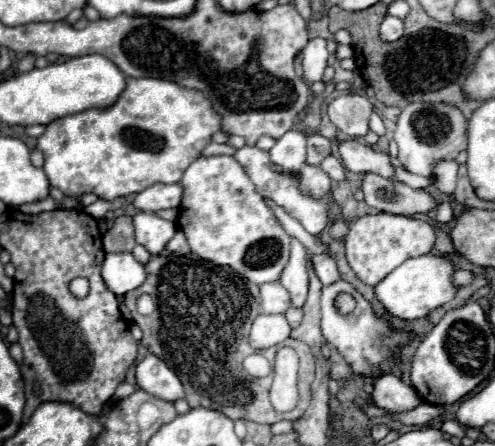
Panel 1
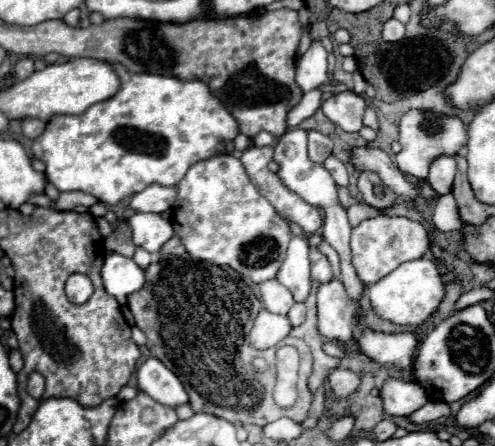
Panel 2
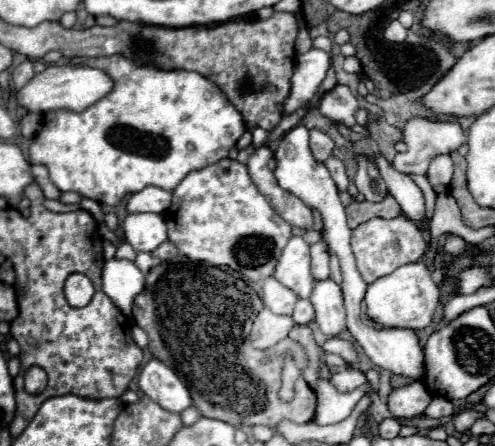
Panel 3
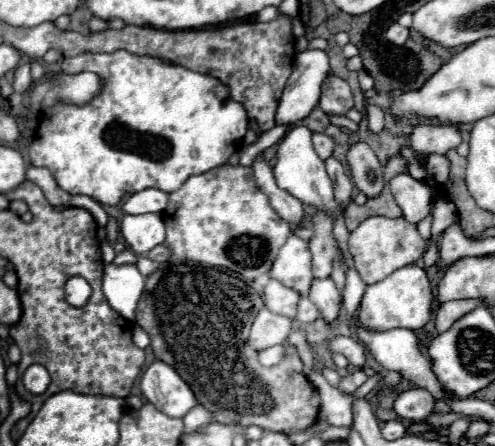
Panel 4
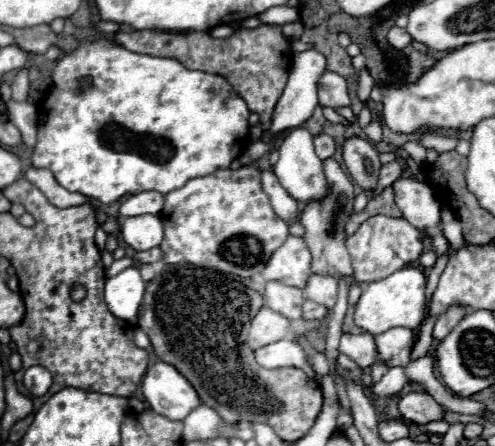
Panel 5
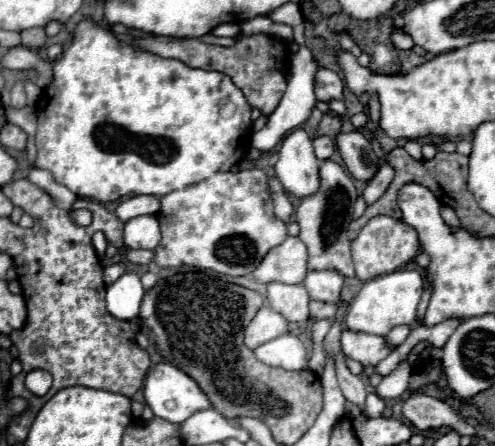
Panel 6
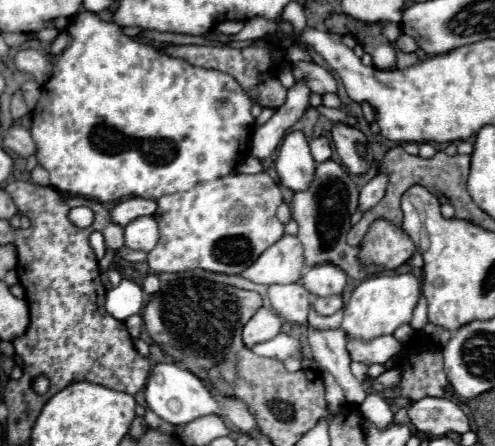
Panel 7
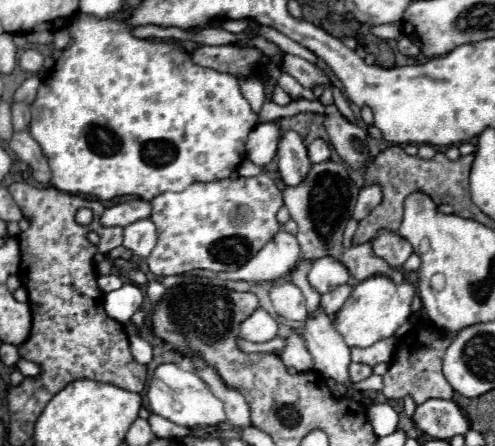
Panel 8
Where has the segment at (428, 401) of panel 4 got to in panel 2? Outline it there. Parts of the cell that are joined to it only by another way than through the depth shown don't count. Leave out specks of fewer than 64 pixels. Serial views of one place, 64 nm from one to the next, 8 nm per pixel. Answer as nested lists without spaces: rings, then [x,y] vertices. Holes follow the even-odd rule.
[[[398,378],[384,380],[380,388],[380,398],[382,398],[384,412],[392,416],[408,416],[428,402],[420,384],[404,382]]]

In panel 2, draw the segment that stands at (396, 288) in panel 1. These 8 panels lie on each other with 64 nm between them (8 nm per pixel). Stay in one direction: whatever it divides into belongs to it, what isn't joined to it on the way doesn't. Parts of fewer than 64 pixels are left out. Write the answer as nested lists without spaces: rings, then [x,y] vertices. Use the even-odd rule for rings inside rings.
[[[426,256],[404,262],[394,272],[390,272],[388,276],[370,286],[370,300],[380,318],[390,320],[394,324],[412,324],[412,326],[424,324],[430,318],[430,314],[438,308],[444,294],[446,290],[440,266],[436,260]]]

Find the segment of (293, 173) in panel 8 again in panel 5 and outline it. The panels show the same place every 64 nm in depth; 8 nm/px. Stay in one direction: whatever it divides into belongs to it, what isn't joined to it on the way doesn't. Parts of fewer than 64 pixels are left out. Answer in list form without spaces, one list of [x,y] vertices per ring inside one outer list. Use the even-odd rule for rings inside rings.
[[[294,128],[294,140],[286,138],[282,144],[282,150],[292,150],[294,152],[278,152],[280,158],[276,162],[276,166],[272,168],[272,172],[276,174],[278,182],[282,184],[282,188],[296,198],[298,202],[312,202],[312,200],[324,200],[328,194],[328,182],[322,170],[322,160],[320,160],[320,168],[318,168],[318,156],[314,152],[314,144],[312,144],[312,134],[306,128]]]

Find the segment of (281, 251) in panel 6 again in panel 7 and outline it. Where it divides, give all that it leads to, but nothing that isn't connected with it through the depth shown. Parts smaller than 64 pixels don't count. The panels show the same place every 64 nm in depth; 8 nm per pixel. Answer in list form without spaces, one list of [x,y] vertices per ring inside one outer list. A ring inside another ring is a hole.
[[[284,236],[272,244],[252,268],[242,272],[244,278],[258,284],[292,284],[300,282],[304,270],[304,250],[296,236]]]

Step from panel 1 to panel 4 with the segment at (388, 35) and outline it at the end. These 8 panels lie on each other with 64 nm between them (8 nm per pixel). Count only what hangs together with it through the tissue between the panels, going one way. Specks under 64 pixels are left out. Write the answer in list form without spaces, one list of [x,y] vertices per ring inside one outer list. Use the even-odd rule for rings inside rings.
[[[394,22],[388,30],[386,30],[386,38],[388,38],[388,42],[392,42],[392,44],[396,44],[396,46],[404,46],[404,42],[408,40],[408,28],[402,28],[398,22]]]

